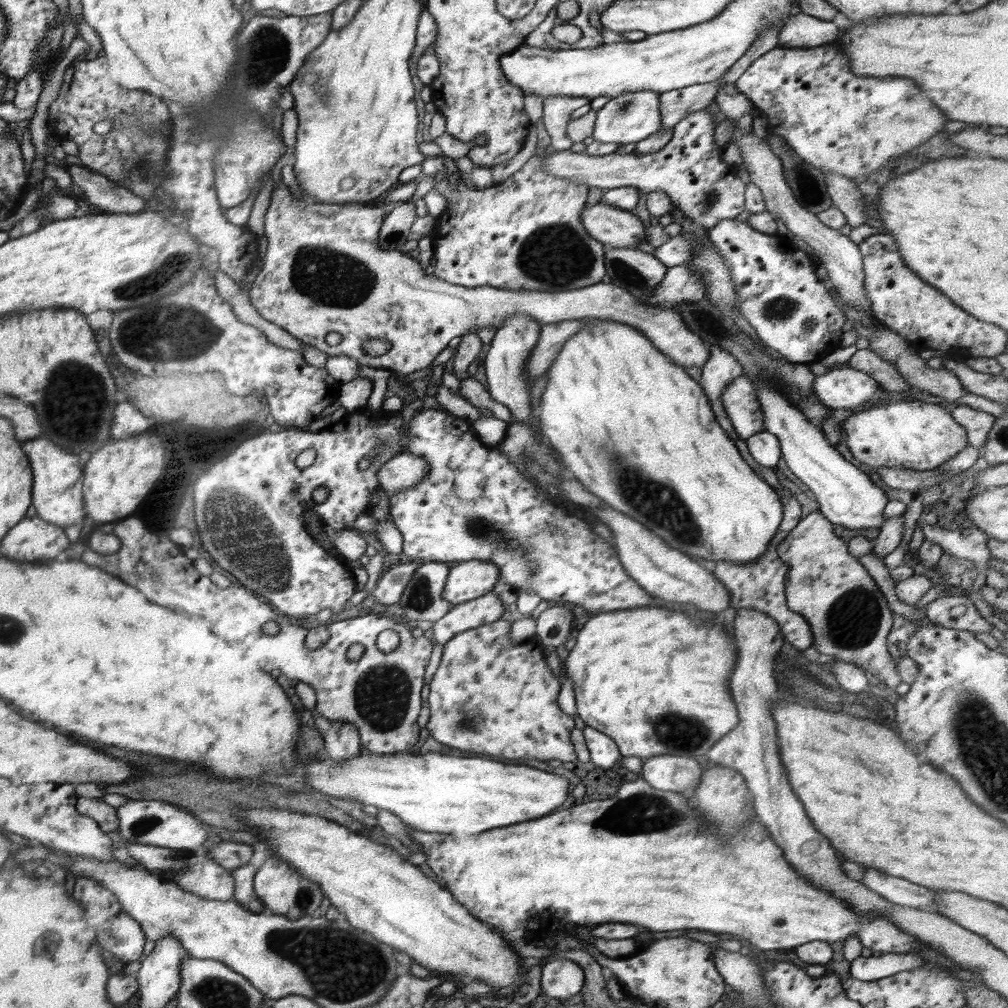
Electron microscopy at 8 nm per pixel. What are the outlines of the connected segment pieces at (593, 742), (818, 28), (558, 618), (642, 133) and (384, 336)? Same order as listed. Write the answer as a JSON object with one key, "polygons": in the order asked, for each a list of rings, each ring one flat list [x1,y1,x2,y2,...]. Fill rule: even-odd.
{"polygons":[[[586,726,583,732,590,753,589,761,600,768,614,766,614,763,621,757,615,740,590,726]],[[799,13,784,22,779,31,778,44,784,47,812,48,834,43,844,32,832,21]],[[564,604,547,608,535,620,535,633,543,646,563,646,570,636,572,614]],[[636,91,624,92,610,101,600,110,596,111,596,120,592,138,598,142,616,142,630,144,631,142,640,142,648,138,651,134,658,132,662,126,662,115,660,112,661,92,656,91]],[[280,180,274,185,264,216,268,247,250,288,252,306,262,318,281,326,328,356,348,356,358,360,361,366,388,369,403,376,418,375,420,370,428,369,452,338,483,326,498,330,502,321,514,313,528,315,542,325,586,317,610,319,642,331,676,365,702,368,709,360,710,348,697,334,690,332,676,310,638,301,628,291,612,283,600,281,584,288,556,292,507,291,491,286,466,288,427,275,420,262,412,256,403,254,401,250,389,251,378,247,378,234,384,217,382,208,368,204,330,204,297,199],[330,332,341,334,342,341,338,345,326,343,325,337],[374,338,384,340,392,347,383,356,368,356,362,344]]]}

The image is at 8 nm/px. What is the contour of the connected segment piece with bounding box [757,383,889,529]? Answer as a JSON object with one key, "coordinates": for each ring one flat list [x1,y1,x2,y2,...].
{"coordinates":[[760,383,757,386,758,401,764,416,764,431,778,437,786,466,814,493,822,515,833,525,840,524,849,529,881,528,887,520,884,507,889,502,884,490,875,485,864,471,846,460,828,442,822,430,809,424,802,412,781,396,771,383]]}

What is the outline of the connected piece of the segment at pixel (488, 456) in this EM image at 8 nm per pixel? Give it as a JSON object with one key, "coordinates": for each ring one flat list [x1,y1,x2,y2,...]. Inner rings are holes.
{"coordinates":[[431,404,418,412,406,432,406,446,404,453,408,452,416,456,422,456,428,462,428,471,424,473,424,477,418,481,413,488,396,492,389,498,389,514,396,528,403,536,403,554,412,558,420,558,424,561,436,562,459,562,462,561,490,561,498,567,500,571,500,582,510,584,512,587,524,589,526,591,534,591,542,600,555,600,557,602,574,602,574,604,584,604,586,608,596,606,596,612,604,612,604,610,622,610,622,608,638,608,638,606,652,606,654,600,661,602,656,597,648,594,630,575,624,570,624,565,620,563,617,552,612,543,606,542,602,536,594,533,590,529,590,525,582,519,567,514,566,510,558,508,556,505,550,505,543,497,538,495,537,489,533,488,530,480,526,480,521,473,518,472,516,466,506,458,506,454,502,452,500,445,488,446,481,441,478,434,472,428,472,422,464,418,458,418,448,411,434,409]]}

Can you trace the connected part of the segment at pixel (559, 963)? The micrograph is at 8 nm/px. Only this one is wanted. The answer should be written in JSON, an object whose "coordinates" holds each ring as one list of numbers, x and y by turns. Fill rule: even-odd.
{"coordinates":[[550,958,542,968,541,990,544,995,566,1002,585,982,583,971,569,959]]}

